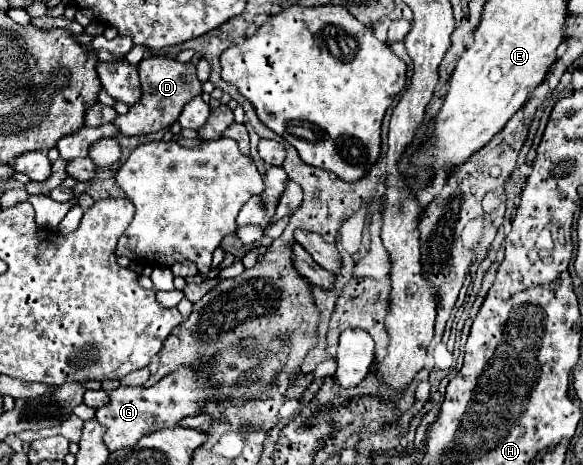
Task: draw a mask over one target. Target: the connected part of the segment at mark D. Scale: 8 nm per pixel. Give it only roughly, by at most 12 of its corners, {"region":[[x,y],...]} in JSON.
{"region":[[137,64],[143,96],[113,124],[123,136],[169,128],[201,94],[191,64]]}

